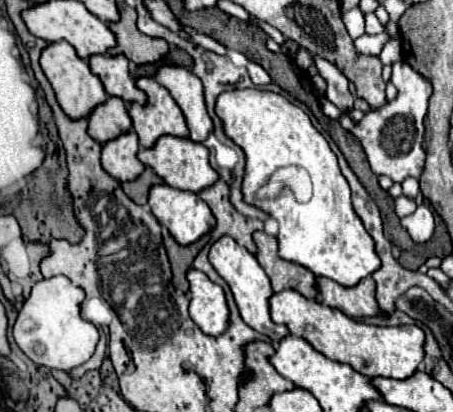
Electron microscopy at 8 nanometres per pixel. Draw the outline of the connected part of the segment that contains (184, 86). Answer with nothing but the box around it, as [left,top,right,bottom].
[156,66,214,142]

